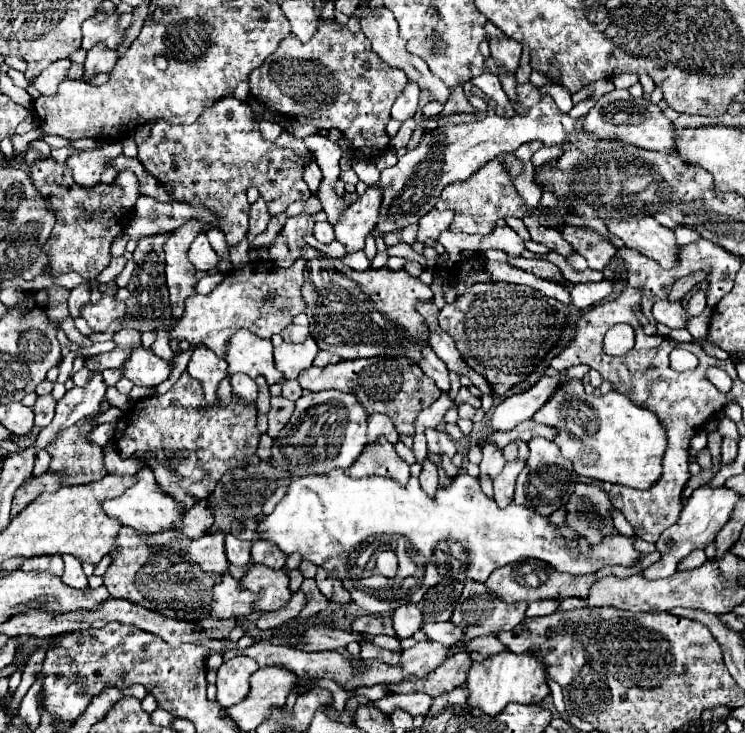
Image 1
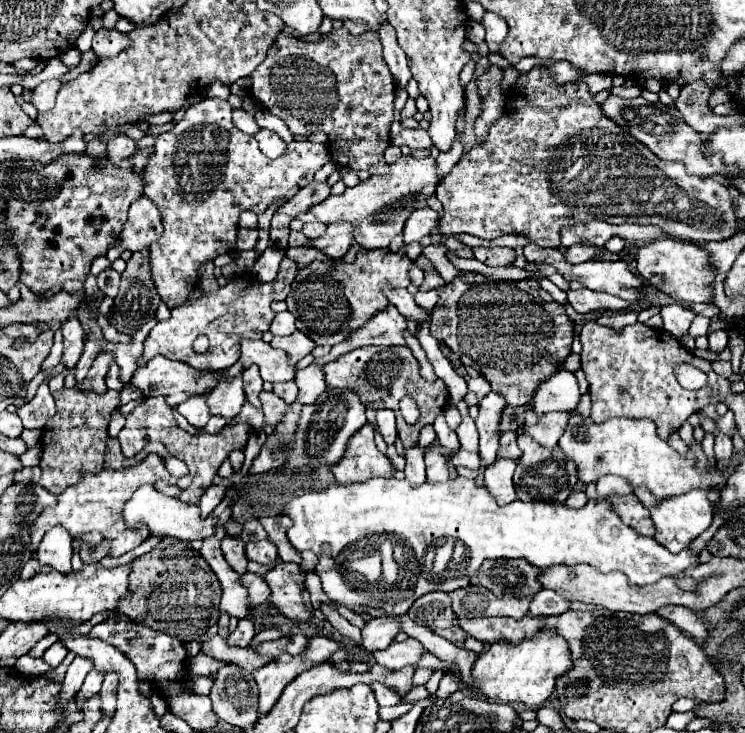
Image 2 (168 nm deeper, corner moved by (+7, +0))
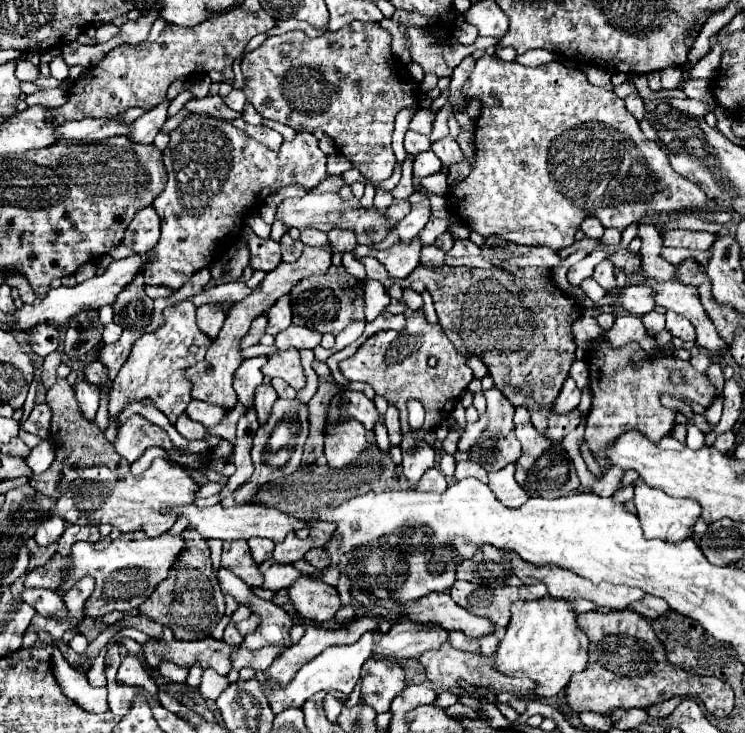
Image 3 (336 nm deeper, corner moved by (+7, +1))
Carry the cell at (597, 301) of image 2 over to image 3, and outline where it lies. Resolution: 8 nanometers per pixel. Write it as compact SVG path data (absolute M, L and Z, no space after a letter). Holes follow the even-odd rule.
M636 285L636 287L624 287L624 289L614 289L612 291L618 297L618 303L622 309L634 315L646 315L654 311L656 303L652 301L652 289L648 285Z

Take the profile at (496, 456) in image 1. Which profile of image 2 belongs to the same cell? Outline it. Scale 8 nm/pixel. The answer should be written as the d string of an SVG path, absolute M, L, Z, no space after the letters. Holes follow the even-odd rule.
M490 392L482 398L478 406L480 406L480 414L476 418L476 428L480 434L480 458L484 466L492 466L492 462L496 462L496 450L500 438L500 430L498 430L500 412L506 406L506 402L500 394Z

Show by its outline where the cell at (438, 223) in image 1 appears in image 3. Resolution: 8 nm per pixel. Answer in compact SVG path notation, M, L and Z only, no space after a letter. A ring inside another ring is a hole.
M424 199L424 201L412 203L410 213L396 223L396 233L400 235L400 241L402 243L412 241L428 223L428 219L430 219L430 201Z

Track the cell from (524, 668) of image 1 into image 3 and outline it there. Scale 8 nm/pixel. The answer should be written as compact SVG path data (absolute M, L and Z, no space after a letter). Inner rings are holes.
M552 597L514 601L512 621L496 651L496 669L504 675L530 677L538 683L534 695L552 697L568 685L574 673L586 667L588 645L586 633L576 625L576 611L570 601Z

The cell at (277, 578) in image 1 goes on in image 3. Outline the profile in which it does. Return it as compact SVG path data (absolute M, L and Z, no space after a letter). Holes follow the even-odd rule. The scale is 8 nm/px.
M304 575L296 579L288 593L296 611L310 621L330 621L342 607L336 587L330 587L318 579L310 579Z

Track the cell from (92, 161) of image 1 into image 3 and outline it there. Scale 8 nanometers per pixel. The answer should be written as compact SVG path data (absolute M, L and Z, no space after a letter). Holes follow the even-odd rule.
M164 99L160 105L156 105L154 109L150 109L148 113L144 113L140 119L136 119L132 123L132 133L130 133L130 139L142 143L142 145L148 145L154 141L154 137L158 135L158 131L162 129L162 125L166 123L168 119L168 109L170 107L170 101Z

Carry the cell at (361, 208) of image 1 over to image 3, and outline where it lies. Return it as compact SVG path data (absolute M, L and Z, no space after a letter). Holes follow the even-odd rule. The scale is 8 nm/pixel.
M330 245L328 247L306 247L302 257L294 263L280 263L276 269L268 271L266 277L262 279L262 283L248 295L244 297L242 301L234 303L234 307L230 309L226 321L224 321L224 327L218 335L218 339L210 345L208 349L208 357L202 361L202 363L196 363L194 367L190 367L186 371L188 379L192 381L192 399L198 399L198 401L206 401L206 403L212 403L212 405L218 405L226 411L232 411L238 403L236 399L236 393L232 389L232 379L234 379L234 371L242 365L242 349L240 349L240 341L242 337L248 333L252 321L260 315L264 315L282 295L290 293L292 287L296 283L300 283L304 277L310 277L310 275L322 275L326 273L326 269L332 265L332 249Z

